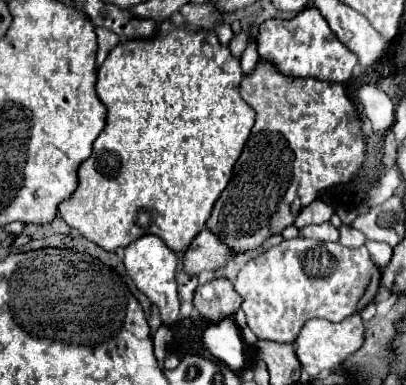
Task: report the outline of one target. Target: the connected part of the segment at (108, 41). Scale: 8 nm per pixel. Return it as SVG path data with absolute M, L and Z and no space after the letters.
M96 28L98 32L98 54L102 54L102 62L106 60L106 56L108 56L108 52L118 44L118 36L114 34L114 32L110 32L110 30L100 30L100 28Z

